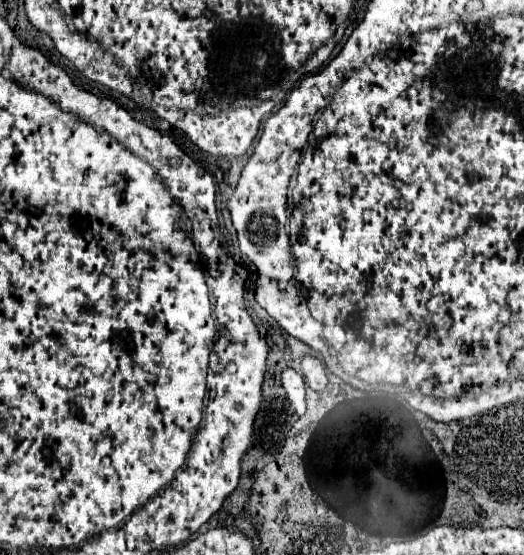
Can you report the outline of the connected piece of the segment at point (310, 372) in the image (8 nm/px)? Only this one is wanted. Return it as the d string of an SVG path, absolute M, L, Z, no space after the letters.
M304 355L300 359L300 371L308 383L310 389L314 391L322 391L328 383L328 377L326 377L326 367L320 359L312 357L312 355Z

